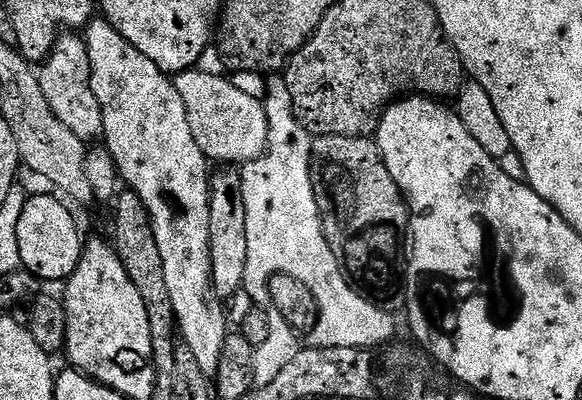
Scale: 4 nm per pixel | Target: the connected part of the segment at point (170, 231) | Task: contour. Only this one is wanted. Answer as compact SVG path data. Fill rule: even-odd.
M93 18L88 24L84 41L90 54L90 86L98 106L102 106L104 123L103 143L114 158L119 179L138 194L148 212L152 233L162 258L162 274L170 302L174 306L178 336L183 347L194 354L202 374L214 378L222 358L222 348L230 331L228 316L224 313L225 301L217 296L212 286L212 251L210 250L210 160L198 148L190 130L186 105L178 94L169 73L163 72L146 54L134 50L114 26L103 18Z

